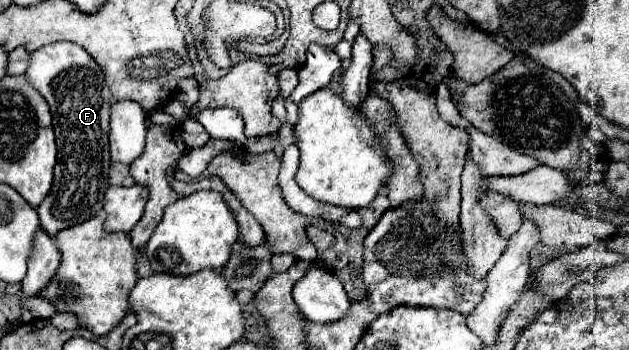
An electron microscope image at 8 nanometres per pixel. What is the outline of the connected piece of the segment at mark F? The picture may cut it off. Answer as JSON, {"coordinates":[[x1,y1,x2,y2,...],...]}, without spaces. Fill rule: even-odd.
{"coordinates":[[55,43,31,53,25,77,47,99,53,115,57,141,55,179,49,195,37,207,41,227,55,237,57,231,83,223,103,209,103,193,107,191,109,175,109,111,111,91,105,85,101,67,93,57,73,45],[59,103,59,113,57,113]]}

